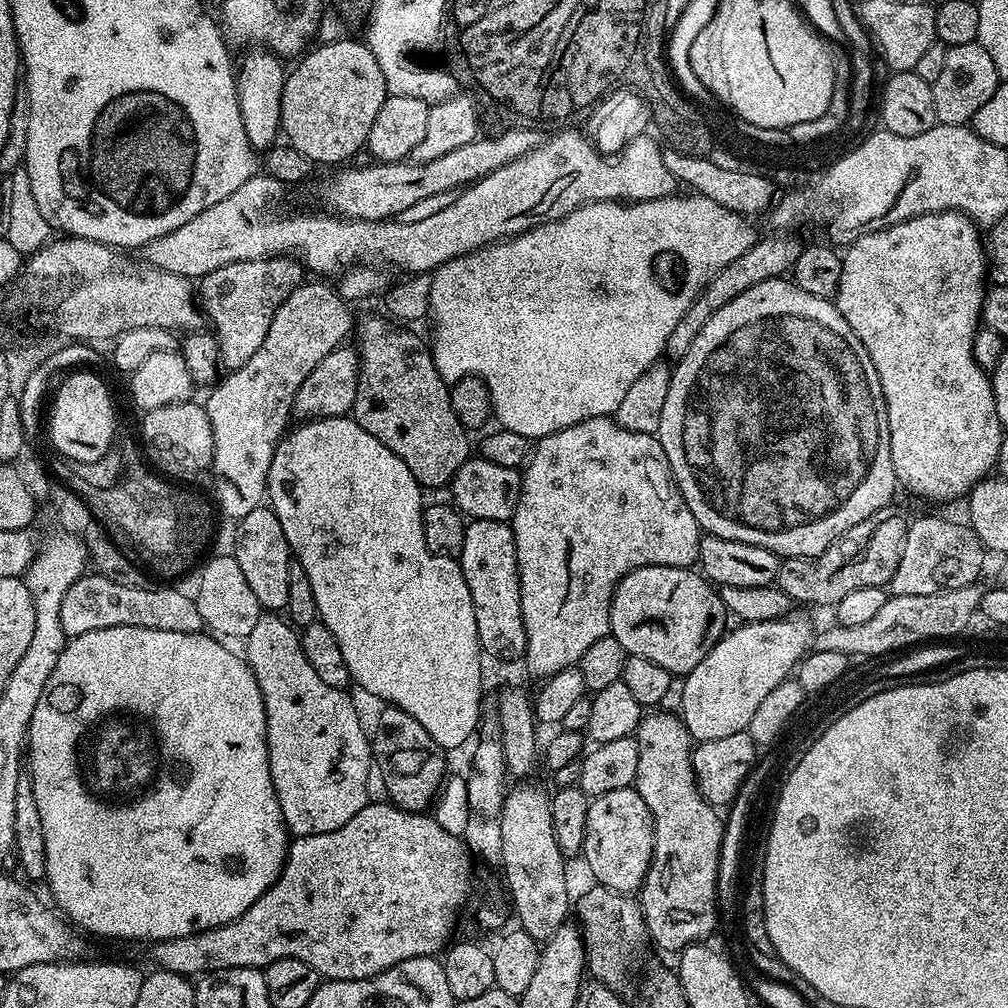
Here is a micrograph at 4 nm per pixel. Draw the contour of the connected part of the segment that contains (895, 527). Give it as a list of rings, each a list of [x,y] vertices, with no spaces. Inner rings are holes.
[[[889,506],[870,514],[858,526],[850,526],[829,548],[817,556],[789,556],[781,559],[775,587],[800,604],[828,604],[835,606],[853,590],[865,586],[884,588],[891,585],[894,570],[898,570],[898,558],[902,558],[902,546],[908,533],[909,517],[904,517]]]

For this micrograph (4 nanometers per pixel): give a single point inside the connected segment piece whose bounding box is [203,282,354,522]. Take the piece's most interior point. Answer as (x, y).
(248, 410)

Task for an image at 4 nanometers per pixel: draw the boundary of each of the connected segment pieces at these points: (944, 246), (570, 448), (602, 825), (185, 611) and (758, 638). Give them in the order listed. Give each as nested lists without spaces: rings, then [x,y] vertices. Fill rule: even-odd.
[[[931,212],[891,224],[877,232],[868,232],[851,241],[842,252],[842,282],[834,297],[837,310],[846,318],[850,330],[858,334],[858,342],[866,346],[874,370],[878,370],[878,382],[882,382],[882,394],[886,402],[886,414],[890,426],[890,462],[901,489],[909,488],[916,496],[924,500],[956,500],[967,497],[968,493],[995,469],[998,450],[1006,438],[1006,430],[998,422],[994,410],[994,390],[989,373],[974,362],[974,334],[981,327],[980,311],[984,305],[986,291],[986,244],[981,229],[963,212]]]
[[[599,416],[598,418],[590,418],[586,422],[578,422],[574,426],[566,426],[566,430],[558,430],[549,436],[543,436],[540,440],[535,441],[534,447],[531,449],[530,455],[523,465],[522,475],[520,478],[520,501],[514,510],[510,521],[512,533],[514,534],[514,546],[518,554],[518,574],[520,575],[520,601],[522,602],[522,622],[526,626],[526,650],[524,651],[523,663],[528,663],[528,668],[534,675],[539,678],[547,678],[558,674],[567,668],[575,668],[580,663],[582,654],[586,654],[586,649],[593,642],[598,642],[598,638],[609,635],[610,632],[610,606],[612,605],[612,595],[616,589],[616,584],[626,575],[630,574],[635,568],[642,566],[674,566],[675,568],[692,568],[697,563],[700,555],[700,538],[702,529],[698,526],[698,522],[694,518],[694,514],[690,514],[690,506],[686,506],[686,498],[682,498],[680,488],[676,485],[676,479],[672,477],[672,471],[668,468],[668,459],[666,458],[666,450],[662,450],[659,439],[653,434],[638,434],[634,430],[626,430],[621,424],[616,423],[615,419]]]
[[[635,787],[610,790],[610,794],[602,794],[589,803],[582,859],[588,863],[588,868],[592,871],[593,878],[596,879],[593,881],[599,887],[625,894],[635,893],[648,876],[648,868],[652,864],[653,850],[654,818],[650,814],[650,806],[646,806],[642,794],[638,794]]]
[[[85,574],[74,582],[74,586],[70,586],[70,590],[66,590],[60,621],[68,638],[114,626],[138,626],[146,630],[171,632],[198,632],[204,628],[202,614],[198,614],[196,601],[189,593],[187,596],[176,588],[118,586],[118,582],[110,582],[110,578],[99,574]]]
[[[796,615],[733,627],[712,647],[710,654],[683,677],[682,706],[678,715],[693,741],[747,732],[750,718],[754,718],[766,694],[789,679],[811,649],[814,627],[806,617]]]

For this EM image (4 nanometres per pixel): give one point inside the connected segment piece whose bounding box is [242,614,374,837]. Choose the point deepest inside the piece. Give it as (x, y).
(319, 754)

